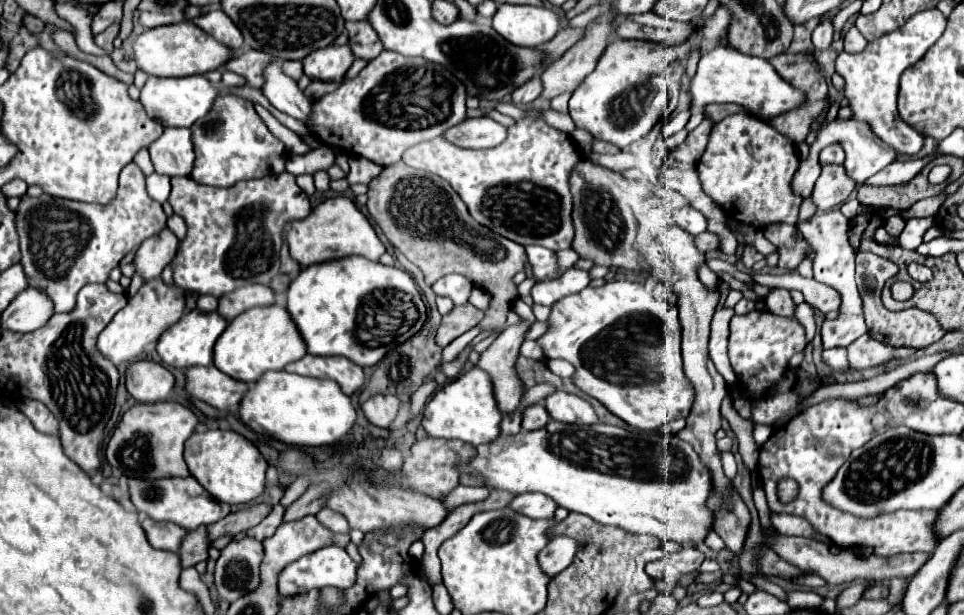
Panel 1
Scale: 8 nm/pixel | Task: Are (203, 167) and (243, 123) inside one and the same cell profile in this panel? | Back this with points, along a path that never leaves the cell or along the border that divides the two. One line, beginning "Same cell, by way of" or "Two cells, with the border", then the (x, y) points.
Same cell, by way of (229, 143)

